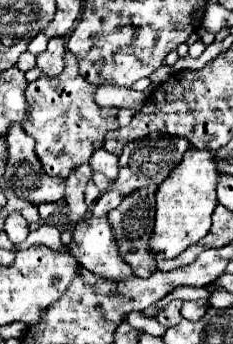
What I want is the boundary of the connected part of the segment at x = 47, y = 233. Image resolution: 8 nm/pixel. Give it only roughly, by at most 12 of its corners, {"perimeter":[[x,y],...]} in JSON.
{"perimeter":[[41,225],[27,241],[17,245],[25,249],[41,243],[49,249],[67,251],[55,225]]}

